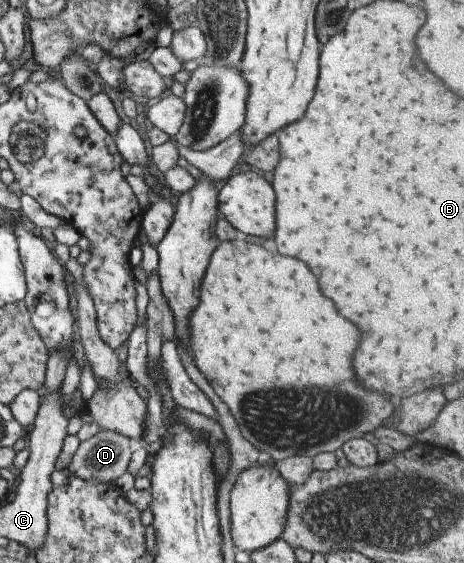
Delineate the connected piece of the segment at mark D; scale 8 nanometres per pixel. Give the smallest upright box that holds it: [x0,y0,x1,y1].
[66,430,129,484]

